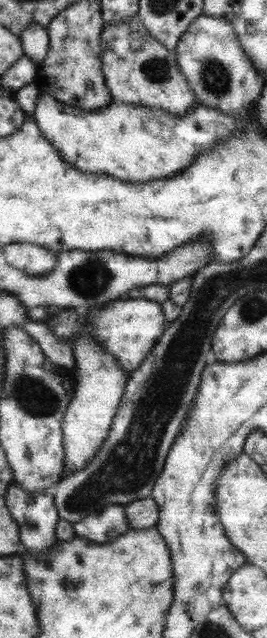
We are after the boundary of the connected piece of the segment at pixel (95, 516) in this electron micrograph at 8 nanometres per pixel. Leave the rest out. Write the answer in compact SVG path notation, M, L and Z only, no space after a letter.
M109 504L100 511L94 511L73 524L75 534L94 542L110 542L129 528L125 506Z

